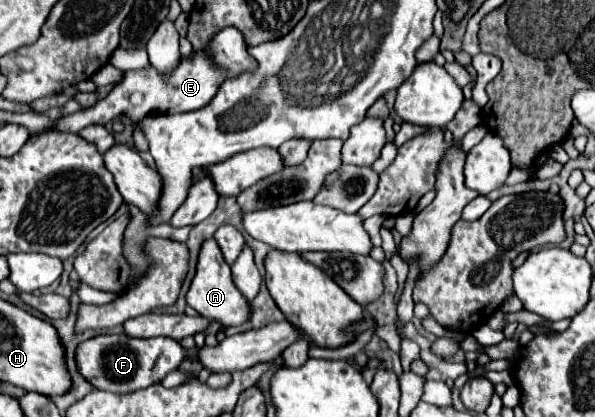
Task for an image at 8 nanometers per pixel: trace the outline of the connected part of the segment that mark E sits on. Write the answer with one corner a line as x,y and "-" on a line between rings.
225,27
219,33
215,33
207,49
193,51
191,57
181,57
179,65
169,71
161,73
153,65
125,71
123,79
107,93
107,97
99,99
93,107
79,109
75,113
65,113
59,119
55,119
53,129
55,133
79,133
81,129
89,125
105,125
121,115
127,115
131,121
139,121
147,117
149,113
189,113
197,111
217,95
219,87
243,73
253,73
257,69
257,61
247,53
245,37
235,27

